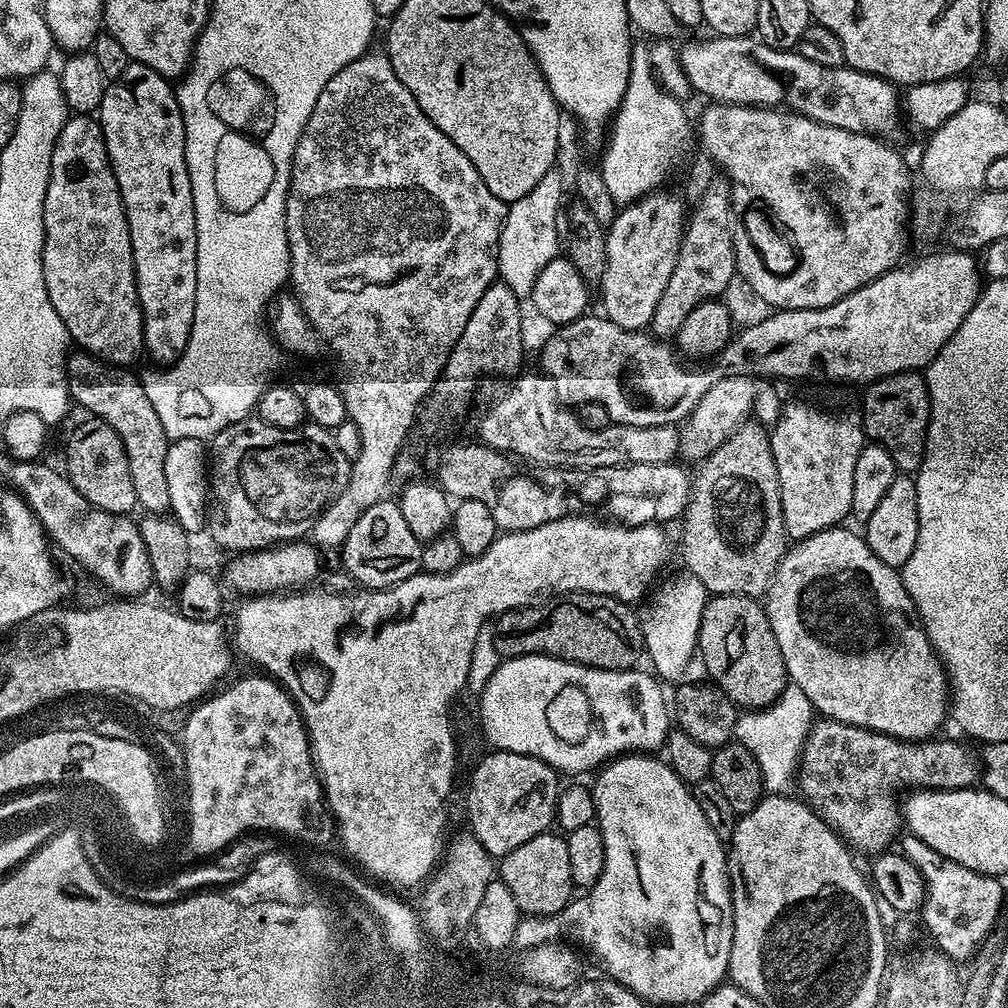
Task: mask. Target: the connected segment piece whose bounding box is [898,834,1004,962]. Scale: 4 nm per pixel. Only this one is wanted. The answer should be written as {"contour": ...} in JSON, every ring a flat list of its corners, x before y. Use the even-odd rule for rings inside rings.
{"contour":[[911,834,905,835,899,844,899,851,910,862,914,862,924,879,922,917,924,916,924,924,932,935,931,943,954,962,971,961,988,938,986,936,992,926,992,920,1000,916,1000,907,1004,904,1001,881,995,876,987,876,953,860,944,859,942,854,930,850,926,842]]}

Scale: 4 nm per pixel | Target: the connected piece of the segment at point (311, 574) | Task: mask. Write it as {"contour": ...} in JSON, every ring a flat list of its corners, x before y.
{"contour":[[284,542,263,550,236,554,225,566,222,580,229,589,232,587,234,591,241,592,239,595,244,598,300,590,315,581,312,579,320,572,320,555,321,549,311,542]]}

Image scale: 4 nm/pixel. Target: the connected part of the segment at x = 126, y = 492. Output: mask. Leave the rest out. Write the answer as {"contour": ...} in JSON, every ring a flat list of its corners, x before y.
{"contour":[[84,419,86,420,73,430,72,437,68,440,68,480,78,490,78,494,82,494,82,498,90,501,94,508,119,516,135,513,138,505,122,440,115,433,114,427,106,421]]}

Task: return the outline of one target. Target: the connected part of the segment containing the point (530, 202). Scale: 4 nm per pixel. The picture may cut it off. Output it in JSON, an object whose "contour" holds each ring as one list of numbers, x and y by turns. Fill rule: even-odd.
{"contour":[[553,170,526,194,526,198,518,198,514,203,507,205,504,214,504,225,500,235,500,245,498,246,498,276,510,290,519,298,531,297,534,290,534,282,538,274,546,267,551,260,558,255,562,248,562,232,556,229,556,219,561,219,560,203,564,200,564,180,558,174,559,171]]}

